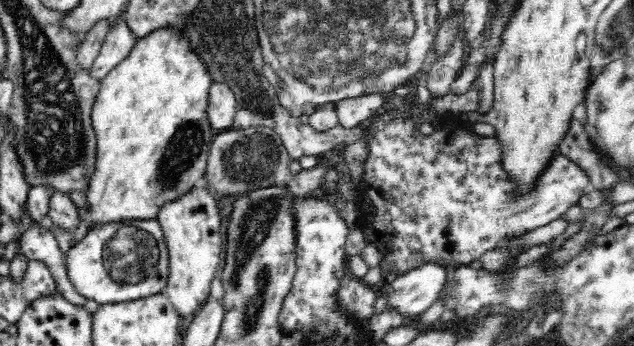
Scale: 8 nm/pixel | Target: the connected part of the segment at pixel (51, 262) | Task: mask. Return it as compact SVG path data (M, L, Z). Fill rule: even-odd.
M33 224L22 233L20 249L29 260L41 261L49 269L59 293L68 303L84 306L88 300L83 298L70 283L59 243L49 229Z

